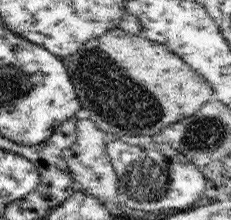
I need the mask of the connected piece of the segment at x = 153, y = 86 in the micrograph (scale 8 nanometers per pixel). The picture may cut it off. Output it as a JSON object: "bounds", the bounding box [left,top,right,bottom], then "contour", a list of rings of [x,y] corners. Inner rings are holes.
{"bounds":[61,28,214,139],"contour":[[[122,28],[89,39],[78,51],[61,59],[88,116],[104,133],[118,139],[122,135],[155,135],[170,124],[194,115],[206,102],[214,98],[211,83],[197,71],[188,67],[162,44],[150,41],[143,35],[126,33]]]}

